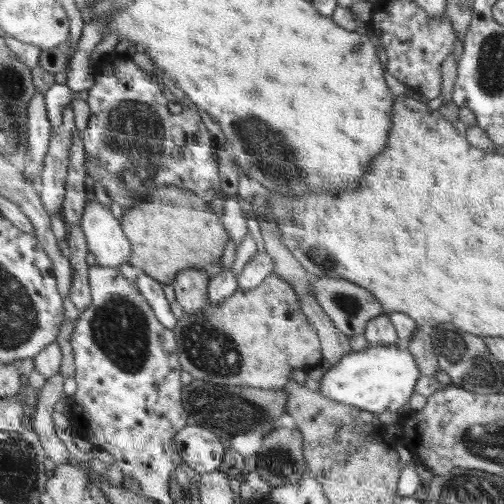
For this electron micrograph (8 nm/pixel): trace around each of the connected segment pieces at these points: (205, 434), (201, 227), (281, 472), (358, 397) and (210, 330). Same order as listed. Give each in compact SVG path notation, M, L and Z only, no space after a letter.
M188 425L179 432L177 445L184 461L201 475L218 471L226 456L226 445L209 425Z
M167 185L125 212L123 229L135 246L131 264L164 284L174 284L184 270L206 270L218 264L230 244L230 233L210 203L193 190Z
M298 428L272 430L264 436L256 455L256 471L270 488L297 483L307 475L303 435Z
M400 342L396 346L369 346L360 352L353 351L344 356L336 365L327 366L326 373L317 384L318 392L336 402L357 406L374 413L383 413L386 410L395 412L411 400L412 394L415 393L415 386L422 375L415 356L408 350L408 343Z
M274 272L266 276L256 288L237 288L232 296L225 296L222 306L211 306L198 314L185 314L175 328L175 333L184 370L193 375L195 380L222 386L282 389L291 380L290 374L294 370L307 370L324 364L319 333L303 314L302 298L287 279Z

